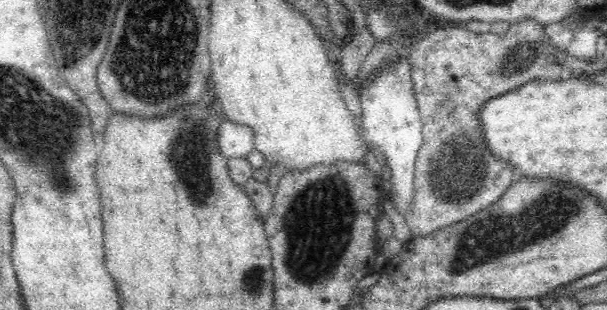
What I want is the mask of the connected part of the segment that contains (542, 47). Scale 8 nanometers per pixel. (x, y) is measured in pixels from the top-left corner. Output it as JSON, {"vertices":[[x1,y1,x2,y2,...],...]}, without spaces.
{"vertices":[[525,20,519,23,509,25,509,29,504,34,495,33,471,33,467,29,461,29,461,27,443,27,443,29,437,29,435,33,427,33,423,39,419,39,415,45,409,46,405,52,410,64,412,65,411,79,413,81,413,93,417,100,417,107,419,108,420,118,422,121,422,138,423,143,419,148,419,153,416,159,415,169,415,198,412,201,409,213,407,213,406,222,411,230,413,237,432,236,445,229,447,226,455,225,455,223,461,223,463,219,483,211,486,207,493,205,499,198,503,197,503,193,507,191,507,187,511,185,513,181,513,167,507,165,503,161,498,161,496,157,489,152,487,144,483,141,483,133,481,133,481,127,479,127,479,109,485,105,485,102,489,101,489,98,495,98,499,95,503,95,508,91,515,90,516,87,523,85,524,83,533,80,551,79,558,80,565,75,563,71,564,62,569,64,570,62,562,59,555,46,549,44,549,38,543,34,543,26,538,24,535,20]]}

